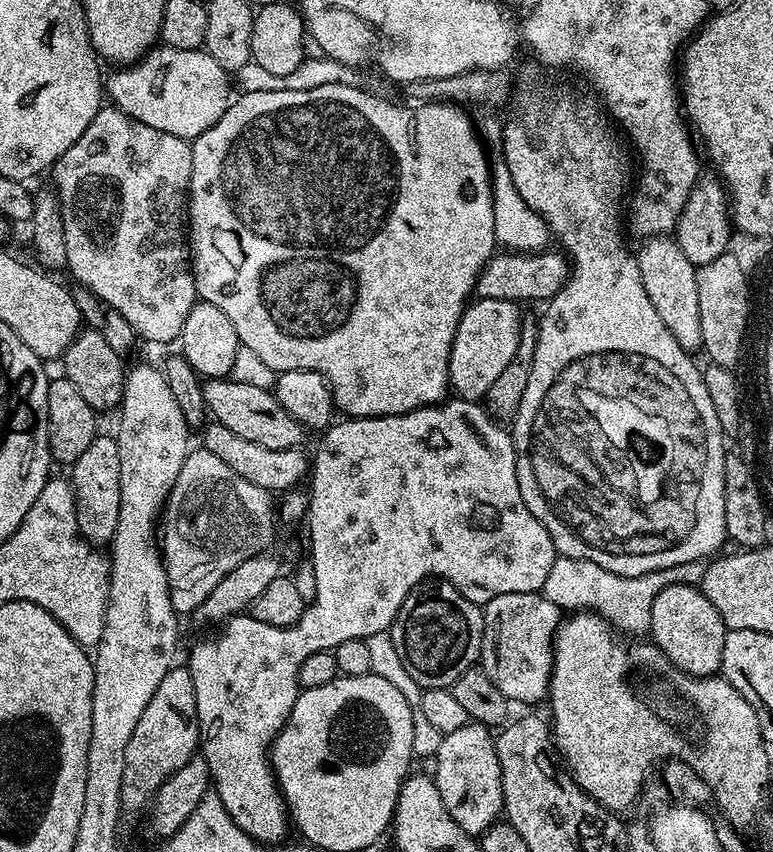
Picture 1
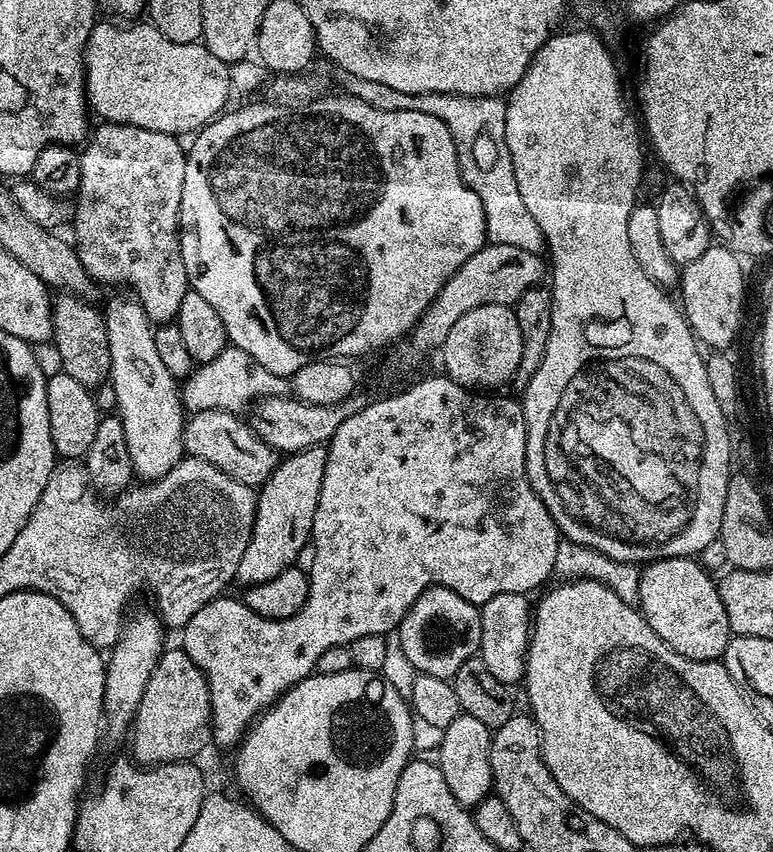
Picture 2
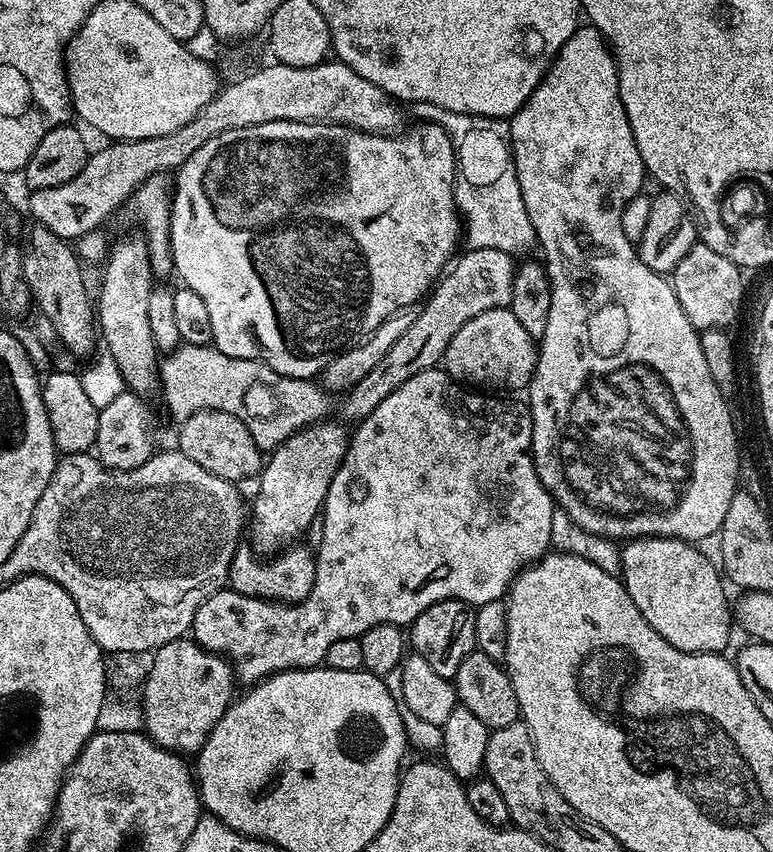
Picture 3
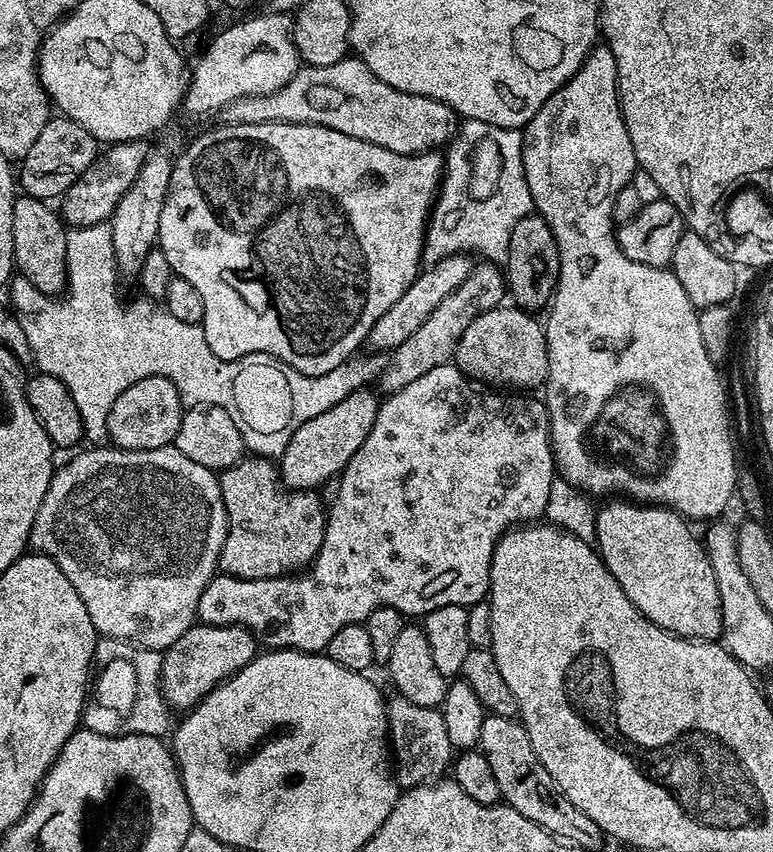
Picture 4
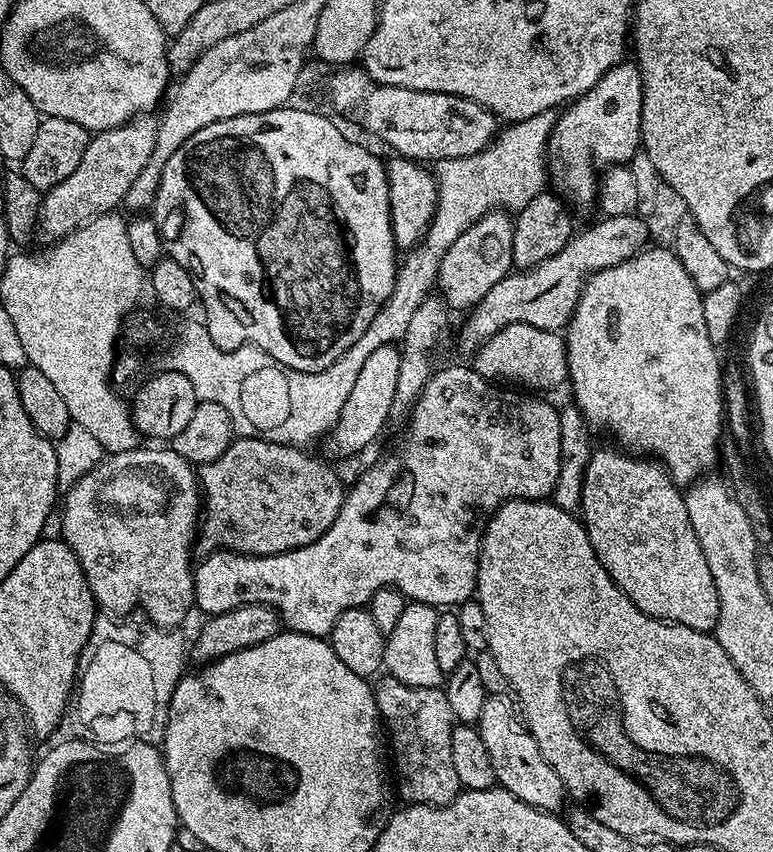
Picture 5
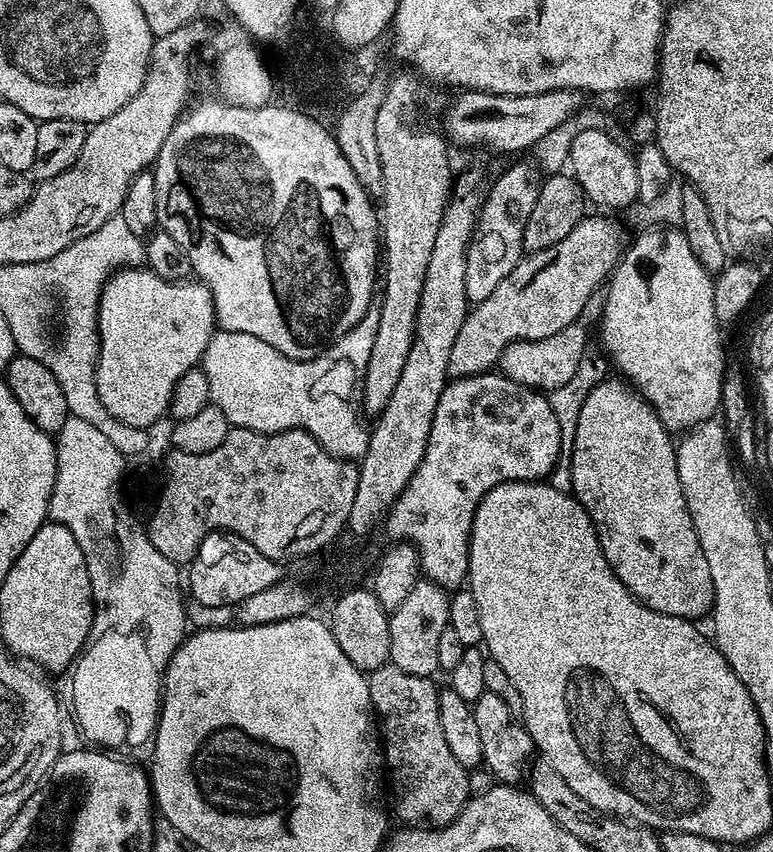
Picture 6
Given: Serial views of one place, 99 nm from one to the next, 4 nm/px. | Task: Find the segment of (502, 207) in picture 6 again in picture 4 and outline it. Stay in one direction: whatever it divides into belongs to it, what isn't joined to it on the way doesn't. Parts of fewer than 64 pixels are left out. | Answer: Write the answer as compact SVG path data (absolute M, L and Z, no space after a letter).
M465 253L444 256L436 264L425 267L415 282L407 288L406 294L402 294L394 306L390 306L386 313L382 314L378 321L374 322L368 335L367 345L375 351L388 352L397 348L410 338L414 331L425 322L426 318L434 312L434 307L442 302L446 295L452 294L469 277L474 264L471 257Z

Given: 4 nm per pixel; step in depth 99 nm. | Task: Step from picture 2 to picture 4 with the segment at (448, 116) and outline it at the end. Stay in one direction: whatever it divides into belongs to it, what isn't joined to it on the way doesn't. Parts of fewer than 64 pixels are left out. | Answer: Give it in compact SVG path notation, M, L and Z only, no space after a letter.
M464 120L457 127L455 136L446 148L440 191L424 234L425 265L436 264L444 256L475 254L474 252L481 252L484 255L481 257L488 262L507 261L510 234L514 234L514 226L533 211L532 195L526 183L522 162L522 144L523 133L519 129L490 126L490 122L477 120Z

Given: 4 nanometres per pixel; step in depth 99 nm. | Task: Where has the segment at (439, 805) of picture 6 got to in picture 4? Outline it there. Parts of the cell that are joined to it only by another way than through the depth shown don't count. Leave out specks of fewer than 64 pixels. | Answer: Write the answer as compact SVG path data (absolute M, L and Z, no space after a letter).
M398 694L386 704L388 710L388 739L394 757L394 775L401 789L417 788L431 784L449 771L454 760L450 734L446 734L446 722L439 708L418 706Z

